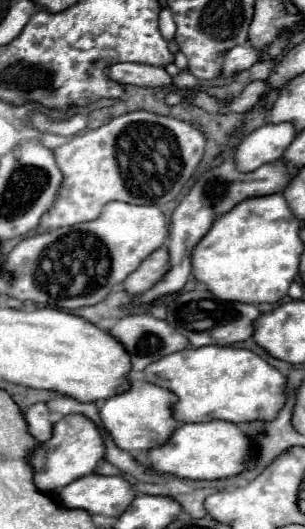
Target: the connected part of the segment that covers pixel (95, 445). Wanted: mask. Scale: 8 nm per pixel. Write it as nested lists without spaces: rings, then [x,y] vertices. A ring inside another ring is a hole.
[[[83,414],[63,416],[55,428],[49,442],[45,442],[31,458],[35,470],[35,486],[45,494],[55,494],[69,482],[87,476],[105,458],[105,440],[99,428]]]

